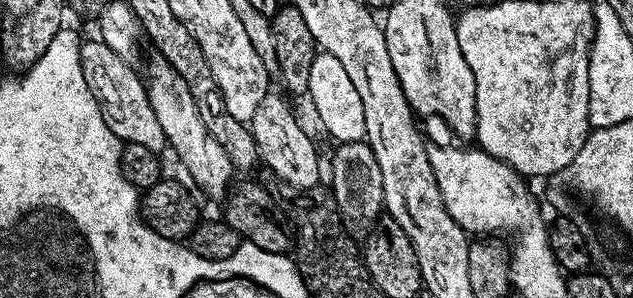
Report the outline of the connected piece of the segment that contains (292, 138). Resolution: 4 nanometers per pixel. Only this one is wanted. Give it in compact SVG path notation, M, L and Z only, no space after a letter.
M277 93L266 95L264 101L260 101L256 114L250 118L248 126L258 146L259 160L265 166L270 167L272 173L276 173L276 177L288 181L288 185L293 187L319 186L318 151L314 148L309 133L298 124L293 109L286 104L287 96L282 95L277 95Z

